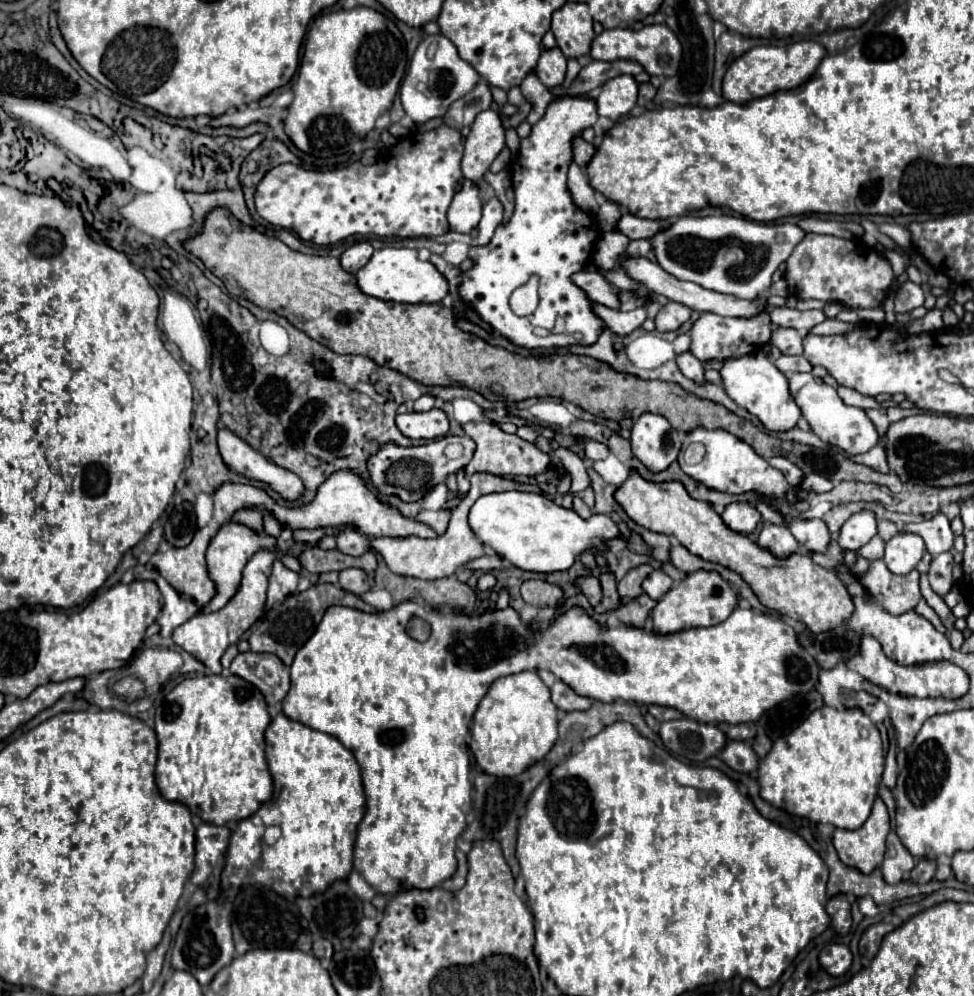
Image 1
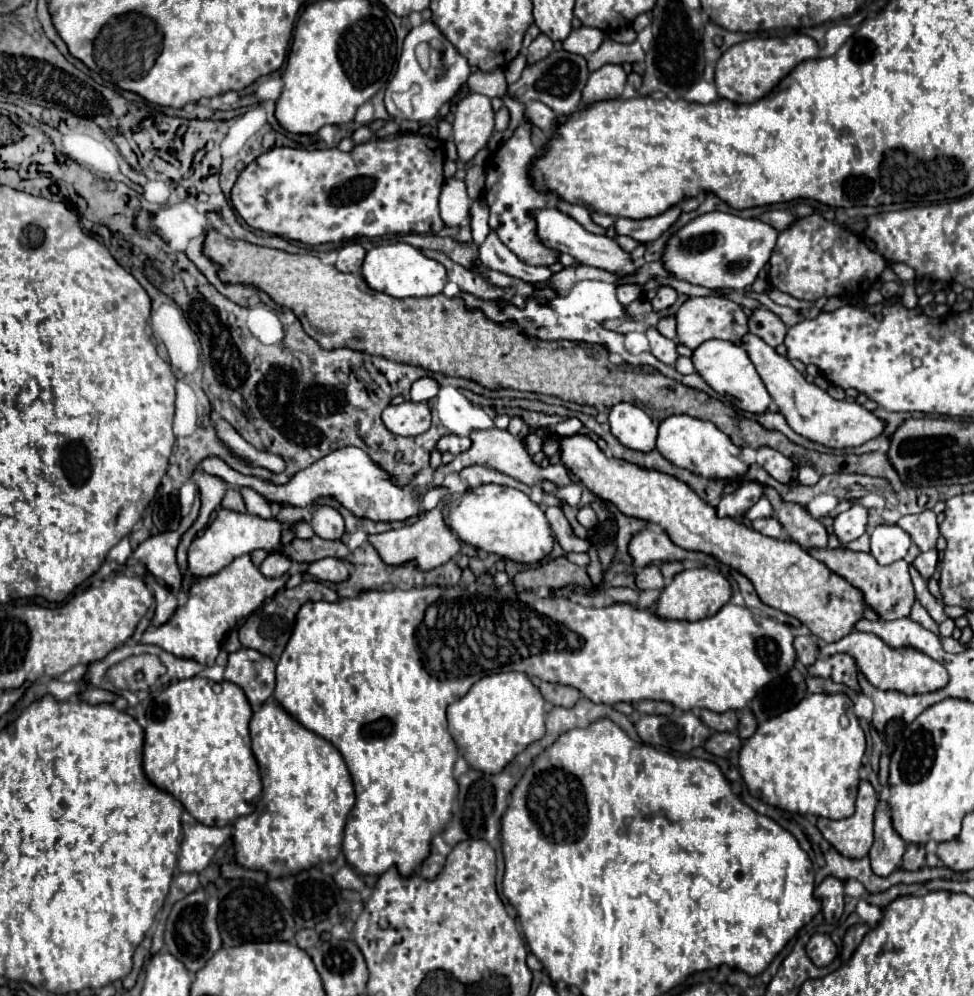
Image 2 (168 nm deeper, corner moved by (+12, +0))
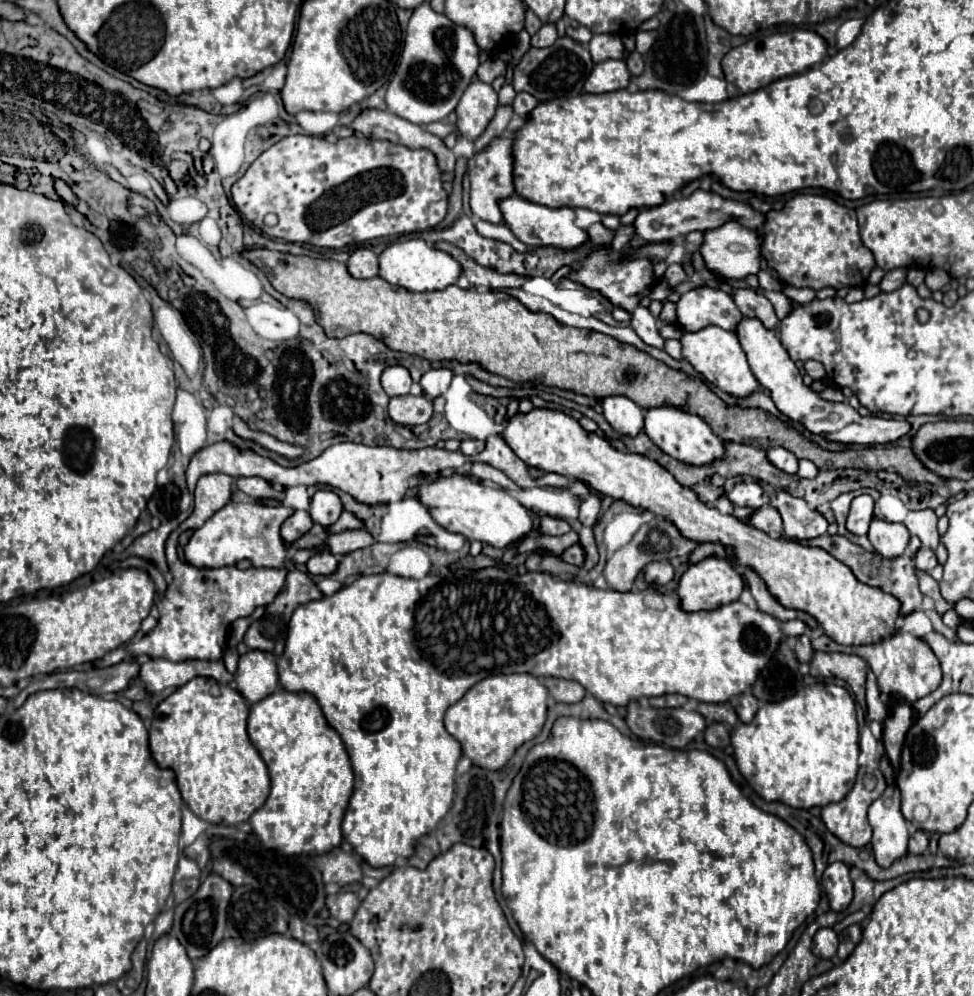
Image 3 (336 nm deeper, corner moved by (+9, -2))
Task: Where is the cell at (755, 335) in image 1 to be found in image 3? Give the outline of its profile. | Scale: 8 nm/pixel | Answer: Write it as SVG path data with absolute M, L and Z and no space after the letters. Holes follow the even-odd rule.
M700 285L678 299L678 325L686 331L698 331L708 325L736 331L740 319L742 313L722 289Z

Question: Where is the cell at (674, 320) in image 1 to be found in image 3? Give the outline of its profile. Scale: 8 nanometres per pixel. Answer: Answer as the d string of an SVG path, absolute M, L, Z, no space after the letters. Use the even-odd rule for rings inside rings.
M680 263L668 265L668 269L666 269L666 273L664 273L664 279L666 279L670 285L678 285L678 283L682 283L684 277L686 277L686 273L684 273L684 267L682 267Z

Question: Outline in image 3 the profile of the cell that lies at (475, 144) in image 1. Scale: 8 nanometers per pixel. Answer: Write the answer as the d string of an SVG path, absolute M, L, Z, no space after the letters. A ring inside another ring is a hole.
M474 79L464 91L456 115L458 115L458 131L470 139L476 139L494 117L498 107L498 95L490 83Z

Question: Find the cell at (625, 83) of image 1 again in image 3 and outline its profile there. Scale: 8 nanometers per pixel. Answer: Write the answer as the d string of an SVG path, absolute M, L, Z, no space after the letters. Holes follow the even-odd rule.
M606 59L594 65L584 83L586 93L608 93L626 89L630 83L630 71L622 59Z

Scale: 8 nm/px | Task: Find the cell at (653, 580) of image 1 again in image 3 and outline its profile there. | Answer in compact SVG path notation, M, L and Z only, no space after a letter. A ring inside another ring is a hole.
M652 561L644 569L644 579L650 585L666 585L674 577L674 567L670 561Z

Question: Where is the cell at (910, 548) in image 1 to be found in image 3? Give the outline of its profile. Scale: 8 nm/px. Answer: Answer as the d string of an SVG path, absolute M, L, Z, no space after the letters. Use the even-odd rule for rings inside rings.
M874 517L870 523L868 539L882 557L894 559L904 553L910 535L902 523L890 523L890 521Z

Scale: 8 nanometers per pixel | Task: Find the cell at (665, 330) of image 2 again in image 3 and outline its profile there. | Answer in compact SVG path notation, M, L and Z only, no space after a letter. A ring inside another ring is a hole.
M666 301L664 303L664 309L662 309L662 313L660 313L660 317L658 317L664 325L668 325L668 323L676 323L676 303L672 303L672 301Z

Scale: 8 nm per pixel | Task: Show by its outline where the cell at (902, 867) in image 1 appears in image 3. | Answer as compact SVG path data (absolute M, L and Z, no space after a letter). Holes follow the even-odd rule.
M888 785L870 805L868 821L874 831L870 845L880 867L890 867L894 859L908 853L910 829L900 811L900 789L896 785Z

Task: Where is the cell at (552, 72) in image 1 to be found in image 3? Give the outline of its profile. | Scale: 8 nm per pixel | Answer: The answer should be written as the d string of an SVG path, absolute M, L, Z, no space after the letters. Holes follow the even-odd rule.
M544 23L540 27L540 31L532 37L532 45L534 47L550 47L550 43L554 43L556 39L558 39L556 25L554 23Z

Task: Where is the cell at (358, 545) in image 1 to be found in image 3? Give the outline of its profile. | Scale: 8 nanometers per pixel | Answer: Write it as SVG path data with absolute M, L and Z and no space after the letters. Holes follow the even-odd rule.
M320 489L310 499L310 515L314 523L320 523L322 527L332 525L342 513L340 497L330 489Z

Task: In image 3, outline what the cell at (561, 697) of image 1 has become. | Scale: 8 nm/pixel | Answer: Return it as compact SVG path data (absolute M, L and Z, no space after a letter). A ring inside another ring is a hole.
M548 677L544 681L544 685L548 687L550 695L560 701L560 703L578 703L584 695L586 695L586 689L576 683L576 681L568 681L568 679L556 679L556 677Z

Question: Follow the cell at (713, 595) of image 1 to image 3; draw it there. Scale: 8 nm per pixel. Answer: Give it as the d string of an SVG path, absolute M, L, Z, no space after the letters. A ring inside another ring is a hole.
M706 557L696 565L690 565L690 569L680 577L678 595L682 599L682 607L686 611L702 611L702 609L714 609L726 603L732 603L740 597L744 589L744 581L736 567L726 557Z

